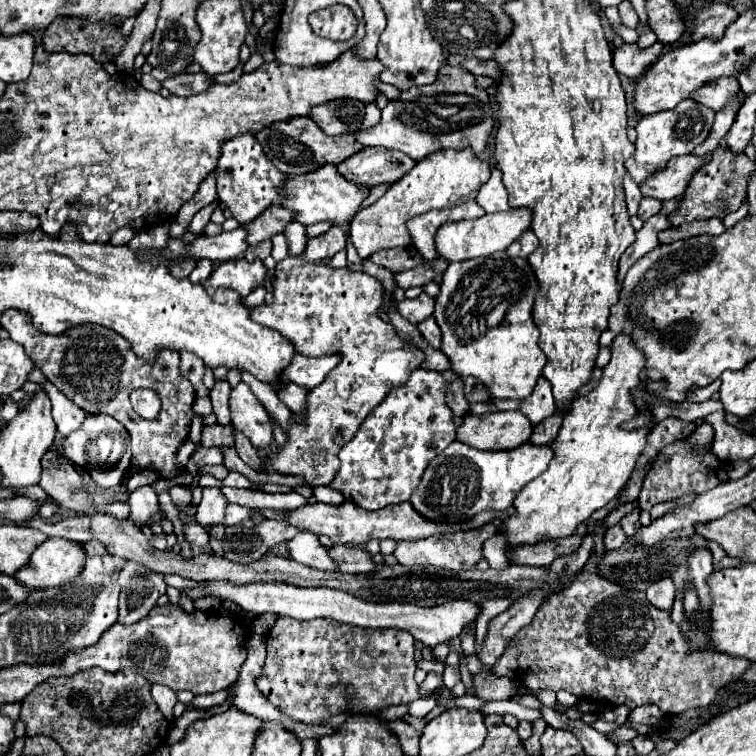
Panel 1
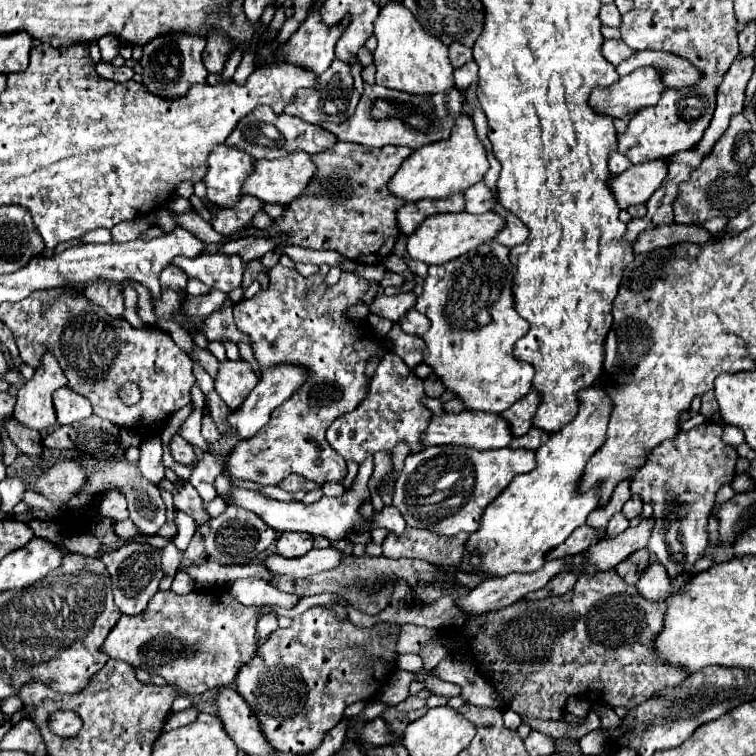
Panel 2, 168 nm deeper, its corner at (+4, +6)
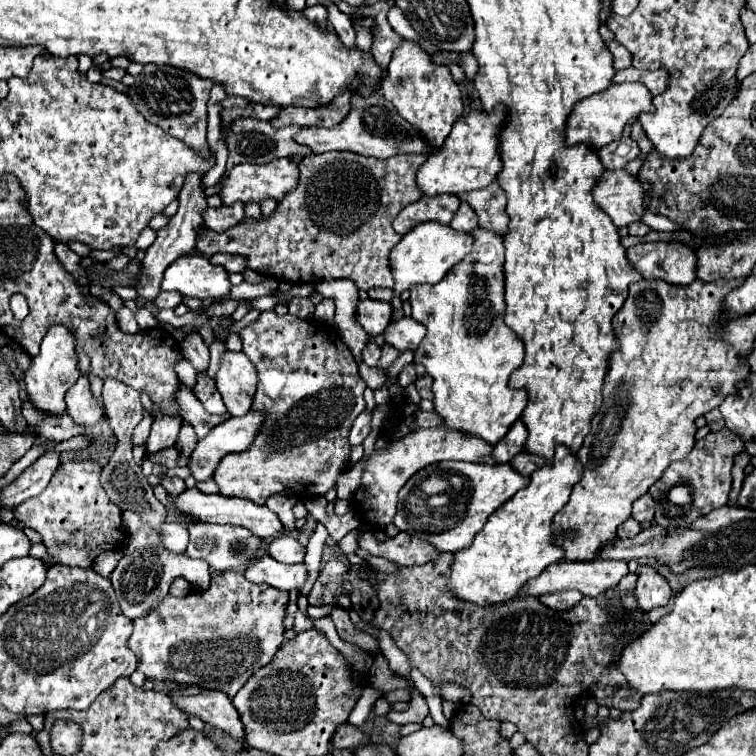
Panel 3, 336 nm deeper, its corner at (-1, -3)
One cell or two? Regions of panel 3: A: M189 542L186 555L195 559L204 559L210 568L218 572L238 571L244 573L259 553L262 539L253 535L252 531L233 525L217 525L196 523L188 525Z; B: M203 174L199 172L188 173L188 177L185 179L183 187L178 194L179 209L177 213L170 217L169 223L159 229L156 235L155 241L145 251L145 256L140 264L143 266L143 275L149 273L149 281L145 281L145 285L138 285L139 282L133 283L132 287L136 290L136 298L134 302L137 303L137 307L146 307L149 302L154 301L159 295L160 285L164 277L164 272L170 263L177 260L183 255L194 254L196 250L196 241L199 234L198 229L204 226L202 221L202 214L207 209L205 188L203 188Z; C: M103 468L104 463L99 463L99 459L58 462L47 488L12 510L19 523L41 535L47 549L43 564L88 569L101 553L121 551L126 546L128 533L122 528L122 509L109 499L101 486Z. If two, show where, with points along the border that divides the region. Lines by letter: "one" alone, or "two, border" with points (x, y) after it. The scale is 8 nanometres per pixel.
A: one
B: one
C: one

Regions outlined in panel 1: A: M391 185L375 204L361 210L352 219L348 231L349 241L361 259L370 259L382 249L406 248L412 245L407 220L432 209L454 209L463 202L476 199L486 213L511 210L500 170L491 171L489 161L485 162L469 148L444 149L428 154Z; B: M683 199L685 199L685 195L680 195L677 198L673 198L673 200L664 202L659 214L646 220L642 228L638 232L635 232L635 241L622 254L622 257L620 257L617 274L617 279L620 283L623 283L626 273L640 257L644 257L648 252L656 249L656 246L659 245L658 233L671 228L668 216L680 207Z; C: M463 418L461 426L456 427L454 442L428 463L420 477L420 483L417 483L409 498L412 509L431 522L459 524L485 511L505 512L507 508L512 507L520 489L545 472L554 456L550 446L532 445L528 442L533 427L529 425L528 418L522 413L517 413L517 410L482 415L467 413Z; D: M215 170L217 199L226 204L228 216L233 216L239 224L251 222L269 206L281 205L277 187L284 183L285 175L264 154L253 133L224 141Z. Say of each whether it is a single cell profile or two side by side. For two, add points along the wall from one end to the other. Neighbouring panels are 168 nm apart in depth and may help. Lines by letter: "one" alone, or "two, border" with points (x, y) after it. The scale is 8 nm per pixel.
A: two, border (491, 171), (489, 178), (479, 188), (475, 198)
B: one
C: two, border (455, 439), (473, 448), (490, 450), (513, 449), (527, 442)
D: one

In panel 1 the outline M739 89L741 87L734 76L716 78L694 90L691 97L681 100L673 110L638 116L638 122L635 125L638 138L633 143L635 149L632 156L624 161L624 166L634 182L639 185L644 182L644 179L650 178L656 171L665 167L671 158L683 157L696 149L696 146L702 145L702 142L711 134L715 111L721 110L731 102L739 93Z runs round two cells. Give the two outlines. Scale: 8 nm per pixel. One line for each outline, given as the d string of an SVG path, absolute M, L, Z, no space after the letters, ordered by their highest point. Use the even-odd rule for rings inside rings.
M734 76L720 77L706 82L691 94L691 100L718 111L731 102L741 87Z
M691 97L681 100L673 110L638 116L638 122L635 125L638 138L633 143L635 149L632 156L624 161L626 170L639 185L644 182L644 179L650 178L656 171L665 167L671 158L683 157L696 149L696 146L702 145L702 142L711 134L713 122L715 122L715 110L692 101Z

